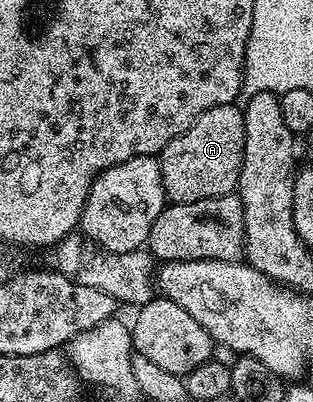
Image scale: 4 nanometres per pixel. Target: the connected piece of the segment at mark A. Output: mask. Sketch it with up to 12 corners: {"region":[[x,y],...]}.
{"region":[[238,103],[213,106],[158,153],[173,204],[232,195]]}

